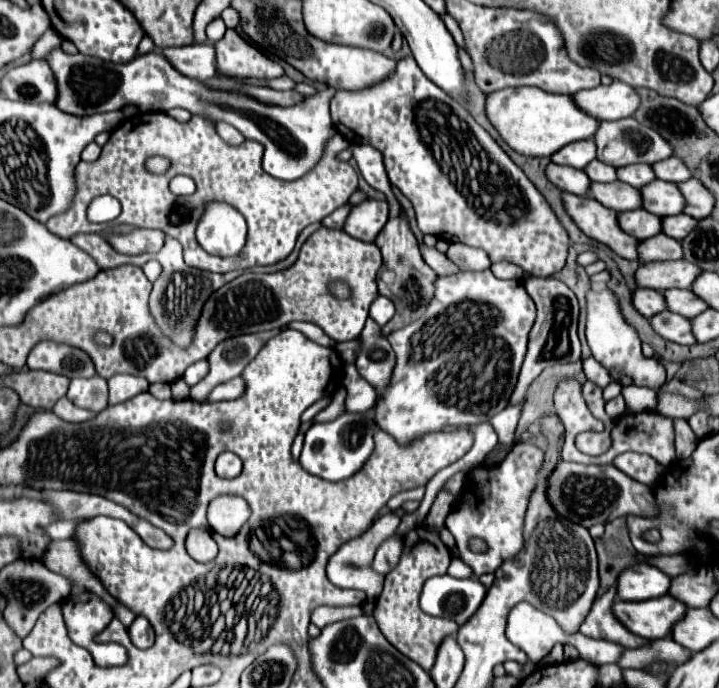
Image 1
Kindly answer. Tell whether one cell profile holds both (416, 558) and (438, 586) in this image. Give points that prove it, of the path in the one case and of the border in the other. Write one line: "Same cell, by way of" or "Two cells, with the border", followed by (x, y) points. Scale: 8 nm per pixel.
Two cells, with the border (447, 572), (444, 575), (431, 577), (424, 584), (420, 596), (420, 606), (427, 615), (453, 620), (460, 626)

